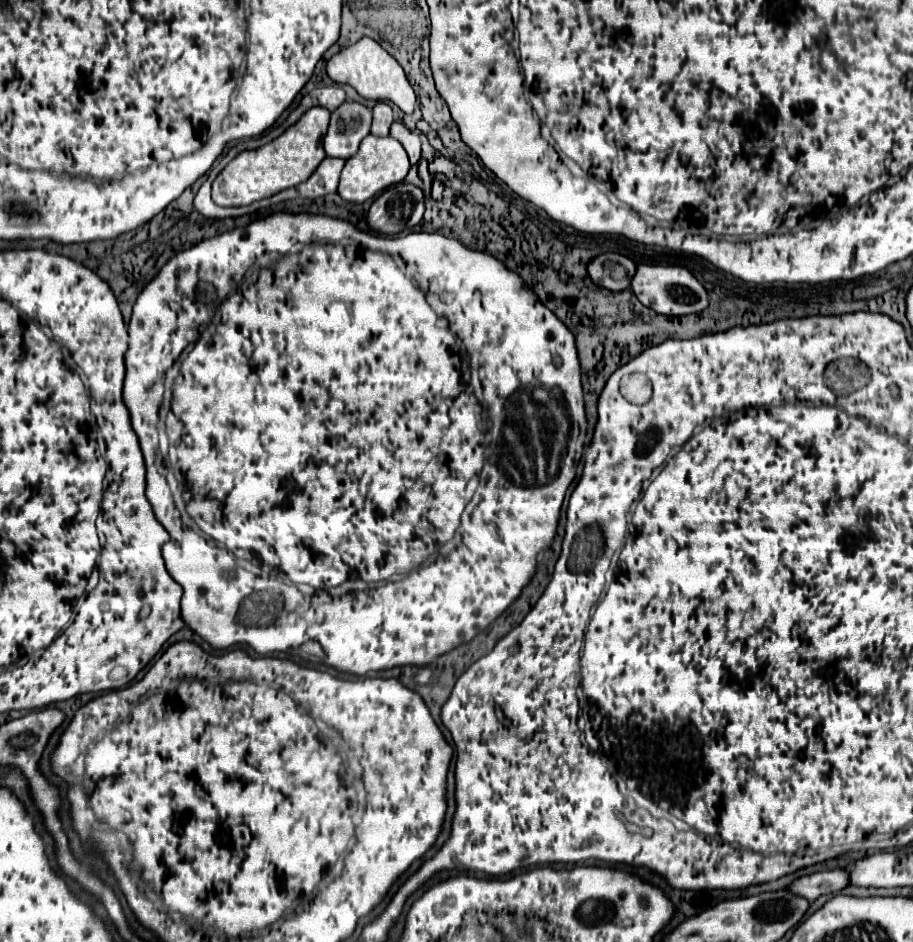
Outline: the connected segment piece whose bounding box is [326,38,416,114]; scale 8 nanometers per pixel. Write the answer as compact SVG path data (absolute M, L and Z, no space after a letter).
M360 38L356 44L334 54L326 64L326 74L336 84L350 84L366 100L394 102L406 114L412 114L412 110L416 106L414 90L412 90L402 66L372 38Z

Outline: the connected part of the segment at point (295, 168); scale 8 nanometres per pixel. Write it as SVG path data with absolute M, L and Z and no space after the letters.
M310 108L302 114L302 118L286 128L272 142L256 148L240 152L214 180L212 184L212 200L218 206L248 206L256 200L274 196L280 190L298 186L318 168L318 164L326 158L322 148L322 136L328 130L330 112L326 108Z

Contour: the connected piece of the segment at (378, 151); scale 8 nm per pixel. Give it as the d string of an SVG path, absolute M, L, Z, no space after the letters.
M368 134L362 140L358 152L346 160L346 166L342 170L340 184L338 184L338 194L348 202L366 202L368 198L376 196L384 188L402 182L408 170L410 170L410 162L408 162L408 154L404 152L402 144L392 140L390 136L378 138L378 136Z

